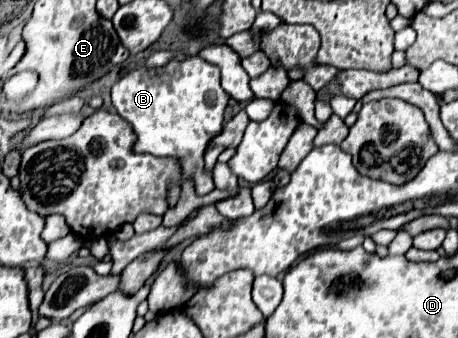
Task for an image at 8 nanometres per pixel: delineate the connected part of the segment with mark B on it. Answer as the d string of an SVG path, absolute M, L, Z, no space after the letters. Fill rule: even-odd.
M190 56L184 62L168 62L162 68L132 70L112 86L112 104L116 112L132 124L138 136L136 150L180 160L182 176L178 184L168 190L168 208L176 206L182 182L188 178L194 180L198 196L214 190L212 174L204 170L202 156L212 138L222 132L222 118L228 100L230 98L220 86L220 70L200 56Z

